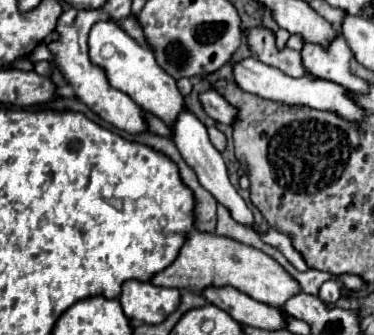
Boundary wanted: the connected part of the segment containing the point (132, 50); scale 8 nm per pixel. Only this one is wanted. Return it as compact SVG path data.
M115 22L93 24L89 32L89 56L93 64L105 70L113 88L119 88L129 94L145 112L155 114L167 126L173 126L173 118L177 118L181 110L189 110L183 100L183 94L177 88L177 82L157 66L153 52L145 46L139 46Z

